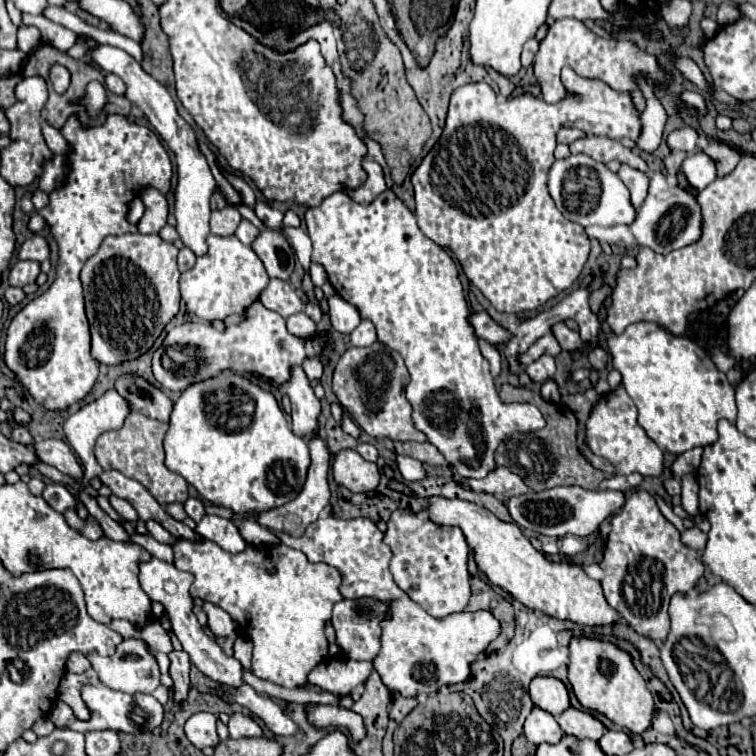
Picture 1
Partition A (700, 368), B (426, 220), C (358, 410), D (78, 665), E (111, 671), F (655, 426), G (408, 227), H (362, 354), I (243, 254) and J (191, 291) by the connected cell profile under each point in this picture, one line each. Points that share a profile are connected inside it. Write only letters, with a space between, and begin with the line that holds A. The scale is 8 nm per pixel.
A F
B
C H
D
E
G
I J

